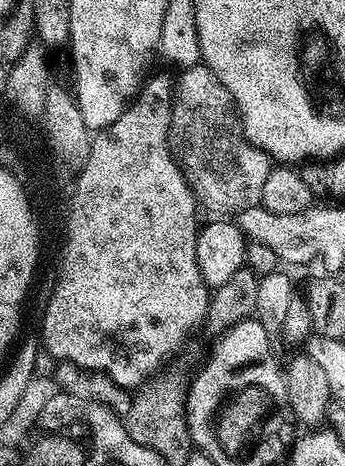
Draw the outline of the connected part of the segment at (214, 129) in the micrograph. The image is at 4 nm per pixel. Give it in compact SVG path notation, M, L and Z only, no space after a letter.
M195 62L183 70L182 77L177 77L170 150L205 211L207 208L214 212L210 214L237 214L261 205L264 182L272 167L270 155L246 137L232 94L207 64Z

